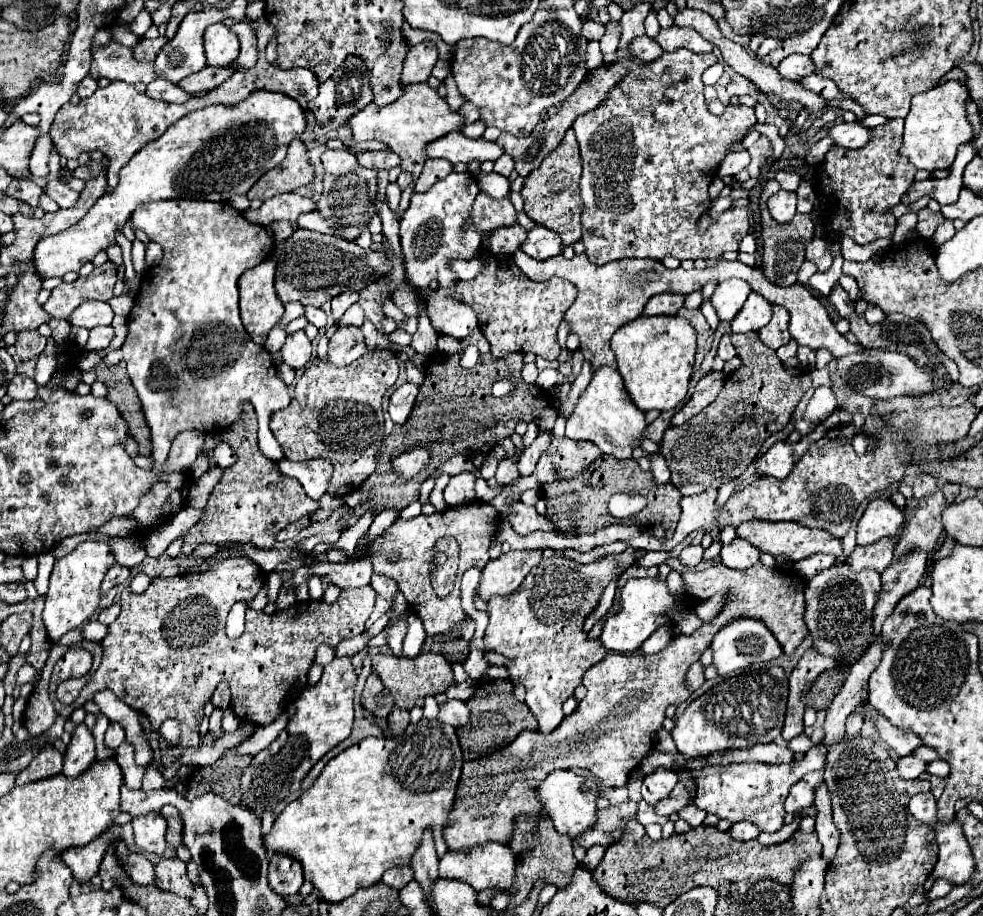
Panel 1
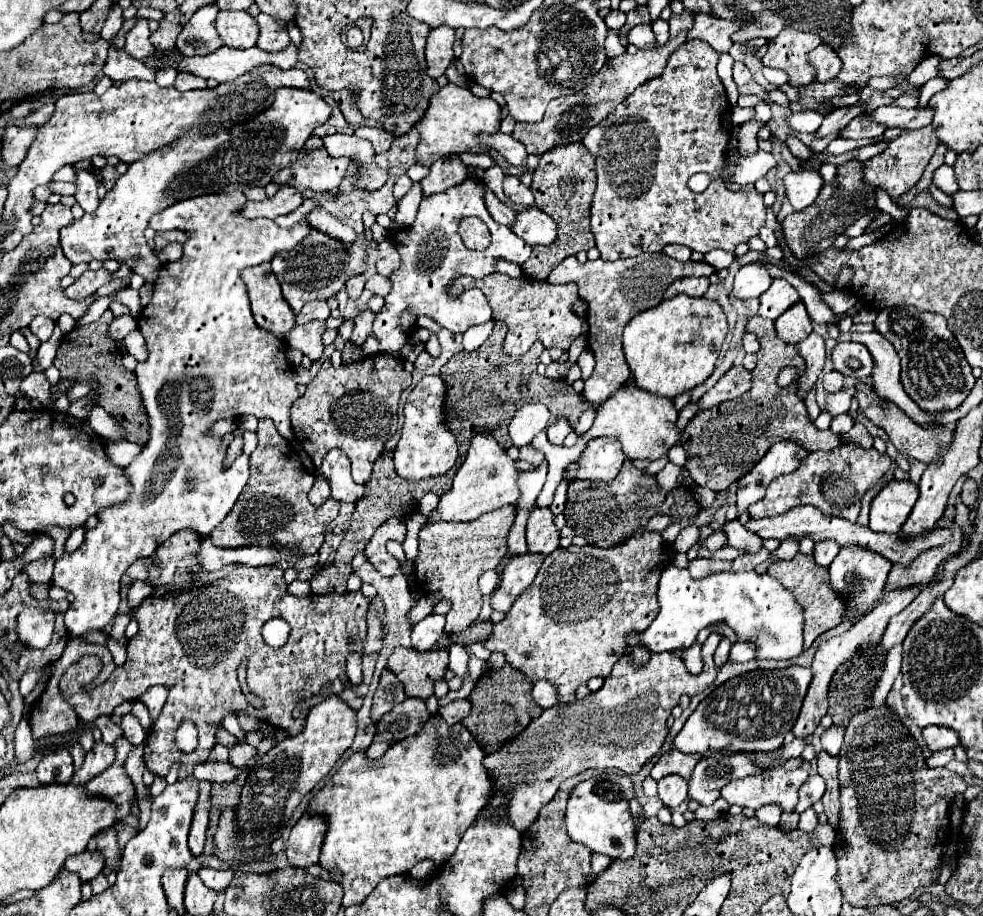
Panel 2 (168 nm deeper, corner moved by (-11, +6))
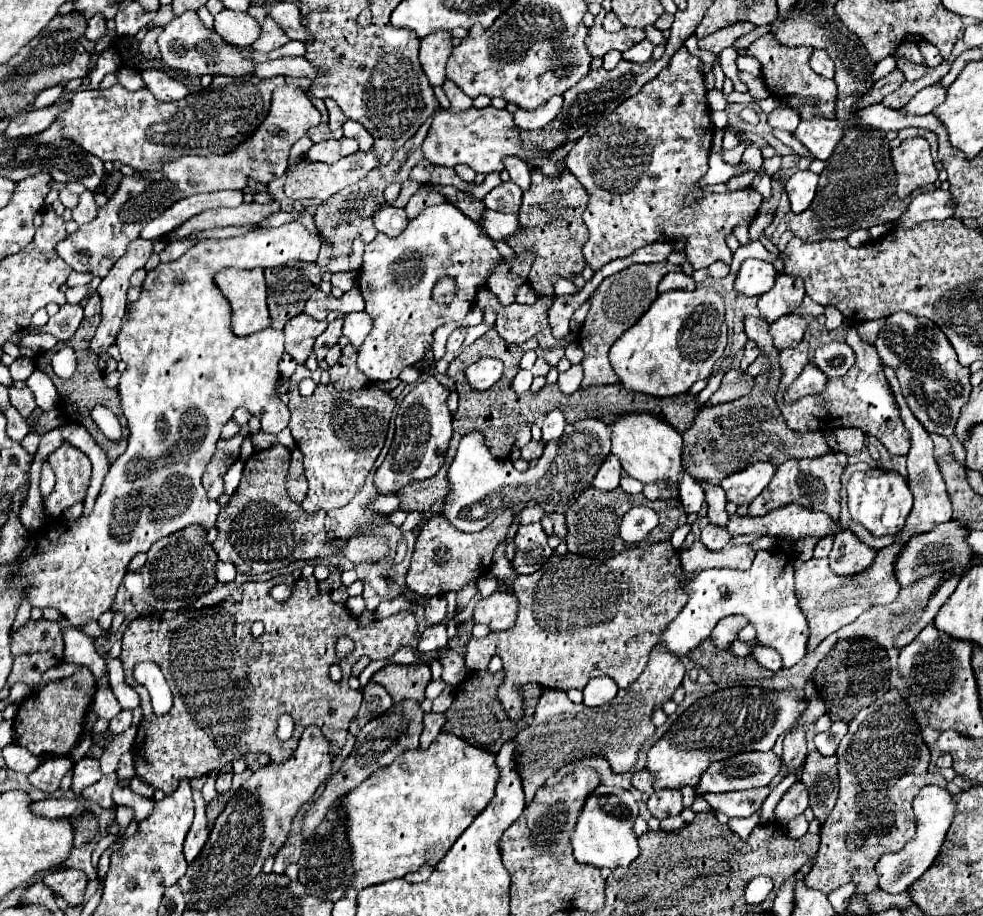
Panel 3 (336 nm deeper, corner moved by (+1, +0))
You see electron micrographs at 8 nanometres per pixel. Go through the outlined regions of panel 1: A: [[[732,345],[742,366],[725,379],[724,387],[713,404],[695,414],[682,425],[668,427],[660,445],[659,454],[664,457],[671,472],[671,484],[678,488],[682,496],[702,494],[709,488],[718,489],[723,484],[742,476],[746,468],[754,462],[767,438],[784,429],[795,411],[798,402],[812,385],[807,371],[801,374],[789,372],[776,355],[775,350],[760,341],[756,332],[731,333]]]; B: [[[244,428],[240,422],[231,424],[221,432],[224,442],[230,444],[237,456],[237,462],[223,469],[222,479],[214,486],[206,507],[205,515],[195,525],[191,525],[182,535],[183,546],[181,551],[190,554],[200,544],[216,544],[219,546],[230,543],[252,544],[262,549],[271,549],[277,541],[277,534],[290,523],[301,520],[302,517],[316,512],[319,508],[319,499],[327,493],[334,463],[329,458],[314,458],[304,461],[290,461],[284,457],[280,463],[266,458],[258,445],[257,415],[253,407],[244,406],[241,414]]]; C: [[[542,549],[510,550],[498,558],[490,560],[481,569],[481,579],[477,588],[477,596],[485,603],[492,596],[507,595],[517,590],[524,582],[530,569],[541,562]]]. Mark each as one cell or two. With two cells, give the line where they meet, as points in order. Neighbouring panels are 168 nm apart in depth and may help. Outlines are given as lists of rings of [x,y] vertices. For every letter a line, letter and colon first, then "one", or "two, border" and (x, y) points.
A: one
B: two, border (279, 463), (278, 468), (282, 473), (293, 477), (308, 496), (318, 501)
C: one

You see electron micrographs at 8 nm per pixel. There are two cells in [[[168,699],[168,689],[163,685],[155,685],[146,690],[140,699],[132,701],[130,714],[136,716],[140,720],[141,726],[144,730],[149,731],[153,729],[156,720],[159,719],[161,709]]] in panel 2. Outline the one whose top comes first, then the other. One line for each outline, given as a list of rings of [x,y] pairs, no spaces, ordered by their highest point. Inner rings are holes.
[[[163,685],[152,686],[152,688],[149,688],[142,696],[140,696],[140,701],[145,704],[149,716],[151,717],[150,729],[153,729],[156,720],[159,719],[161,709],[165,705],[165,701],[167,701],[167,699],[168,689]]]
[[[140,699],[132,701],[132,703],[133,707],[131,707],[130,714],[133,714],[133,716],[136,716],[140,720],[140,724],[144,730],[149,731],[151,727],[151,717],[145,704],[143,704]]]

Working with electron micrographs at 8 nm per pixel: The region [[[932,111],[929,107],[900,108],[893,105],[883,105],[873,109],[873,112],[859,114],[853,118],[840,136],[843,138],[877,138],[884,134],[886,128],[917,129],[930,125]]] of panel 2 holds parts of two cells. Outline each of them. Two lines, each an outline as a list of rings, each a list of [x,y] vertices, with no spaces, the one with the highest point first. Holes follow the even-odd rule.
[[[883,105],[870,112],[873,123],[886,128],[917,129],[930,125],[932,111],[929,107],[900,108],[893,105]]]
[[[862,113],[856,118],[853,118],[841,130],[840,136],[845,139],[877,138],[884,134],[884,130],[886,130],[886,127],[882,127],[882,125],[873,123],[873,120],[870,120],[870,113]]]

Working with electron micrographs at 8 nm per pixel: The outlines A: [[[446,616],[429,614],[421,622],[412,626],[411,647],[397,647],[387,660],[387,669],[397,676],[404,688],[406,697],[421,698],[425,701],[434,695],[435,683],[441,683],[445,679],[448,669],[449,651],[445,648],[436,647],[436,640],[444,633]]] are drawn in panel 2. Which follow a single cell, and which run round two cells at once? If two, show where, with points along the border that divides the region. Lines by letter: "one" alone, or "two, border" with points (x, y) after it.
A: two, border (435, 647), (425, 650), (410, 648)

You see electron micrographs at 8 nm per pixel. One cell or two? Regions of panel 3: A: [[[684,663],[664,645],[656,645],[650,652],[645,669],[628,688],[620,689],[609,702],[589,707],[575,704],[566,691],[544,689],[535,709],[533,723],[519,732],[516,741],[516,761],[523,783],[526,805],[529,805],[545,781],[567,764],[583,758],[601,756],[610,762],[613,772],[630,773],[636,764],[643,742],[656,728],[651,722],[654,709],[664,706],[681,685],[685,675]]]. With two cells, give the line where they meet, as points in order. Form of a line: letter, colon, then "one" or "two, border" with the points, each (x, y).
A: one

